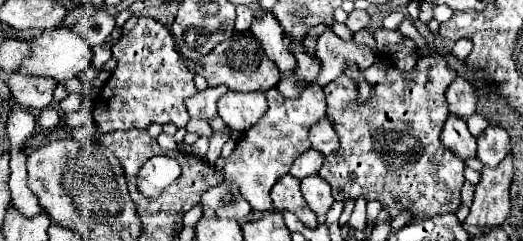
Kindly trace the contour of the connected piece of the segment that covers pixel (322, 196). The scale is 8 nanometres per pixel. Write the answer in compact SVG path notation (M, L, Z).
M312 175L312 177L302 179L302 195L304 195L308 207L316 215L326 215L326 211L334 203L334 197L330 193L330 185L320 175Z

